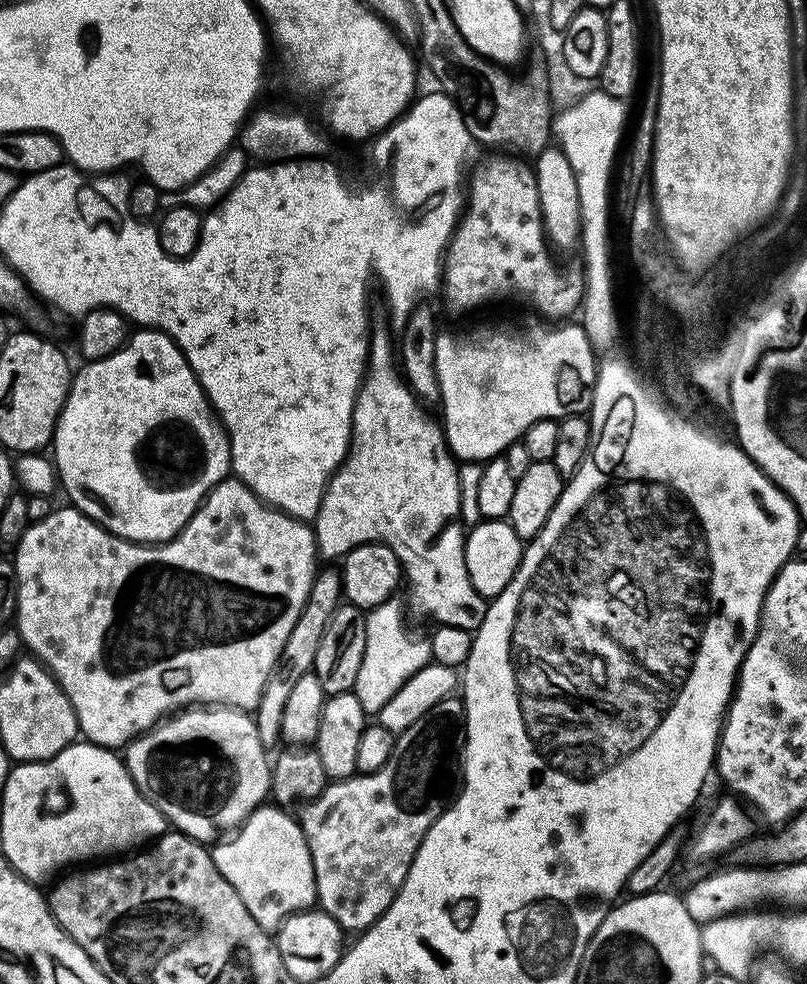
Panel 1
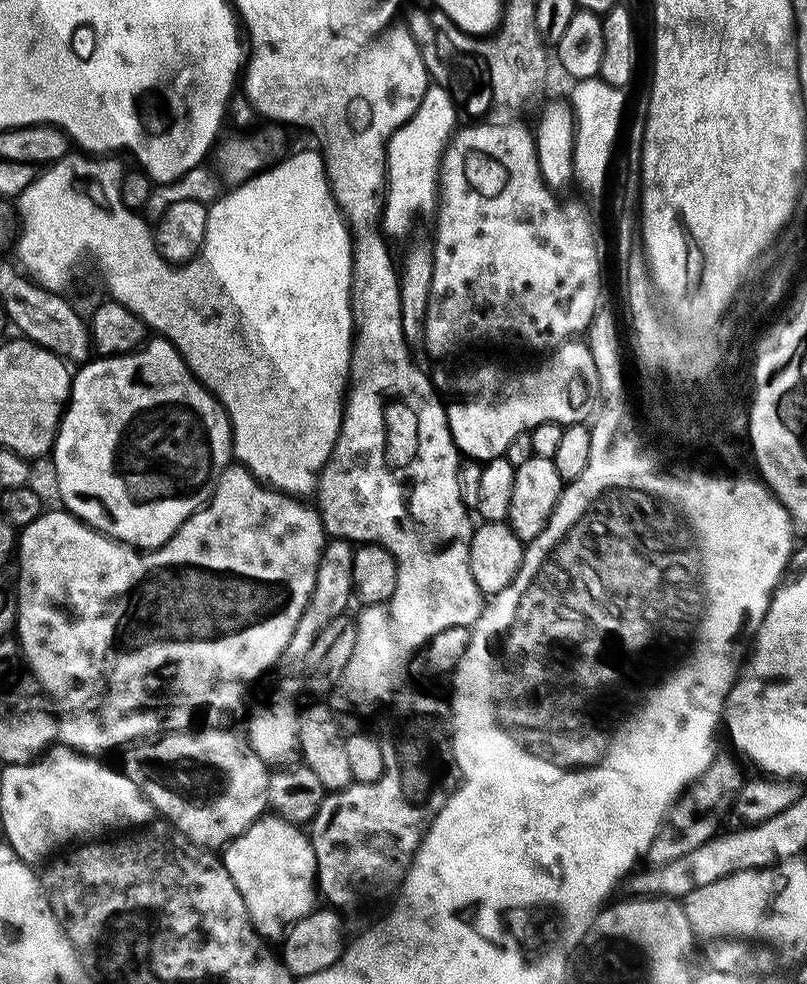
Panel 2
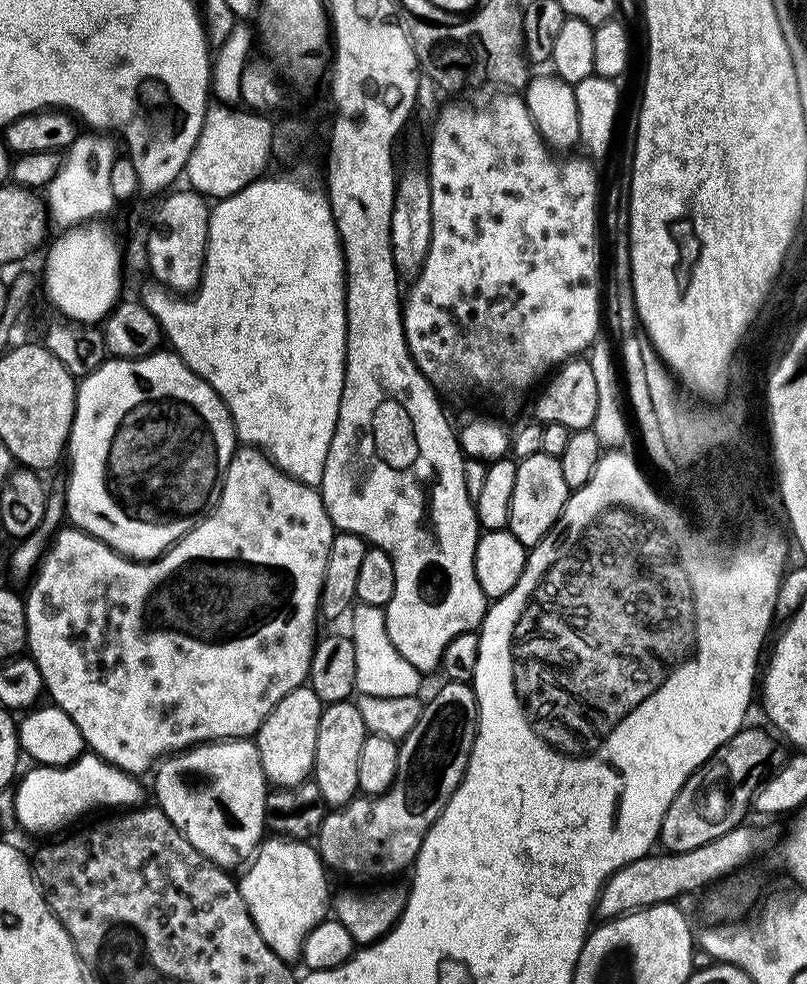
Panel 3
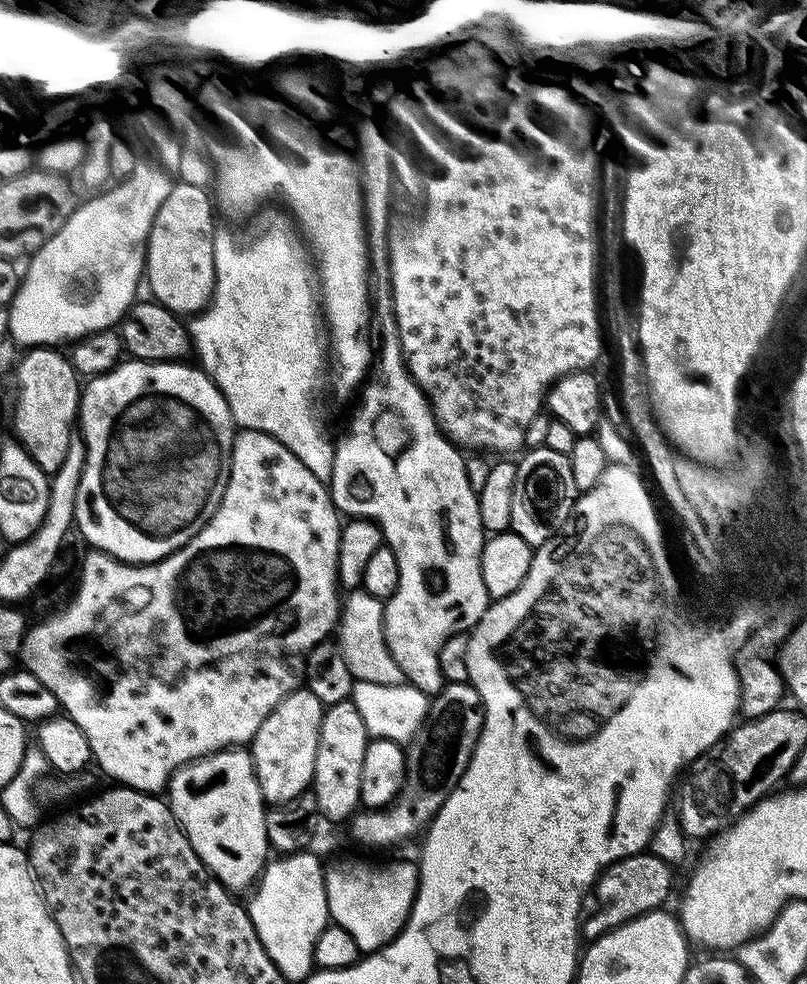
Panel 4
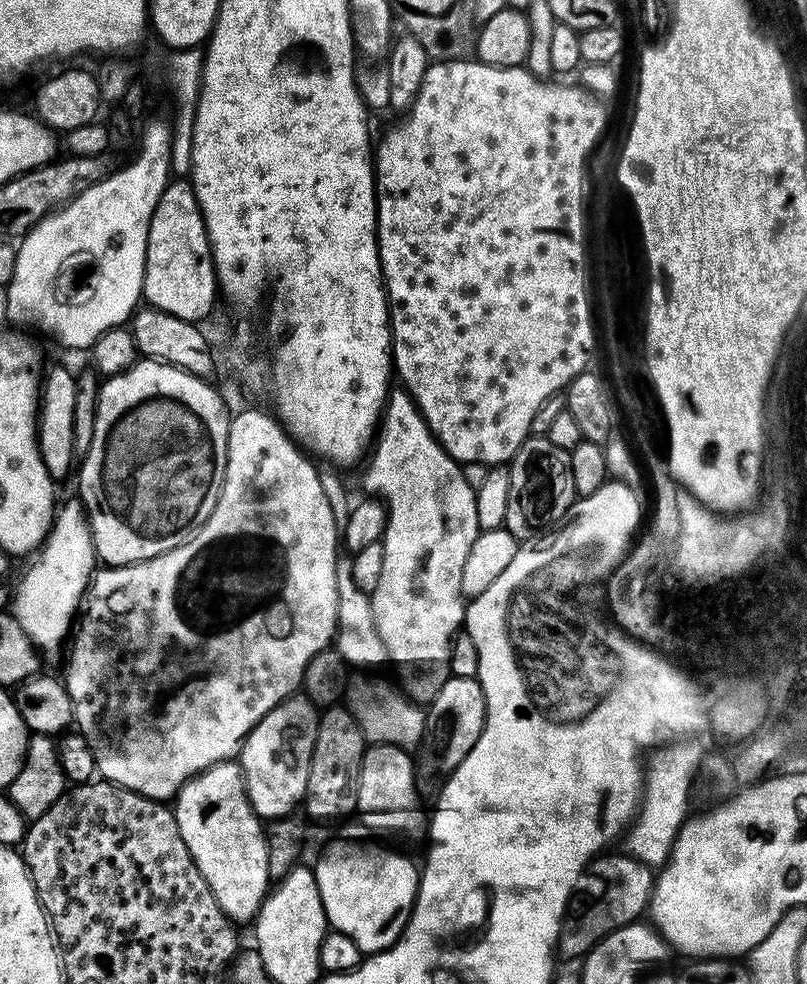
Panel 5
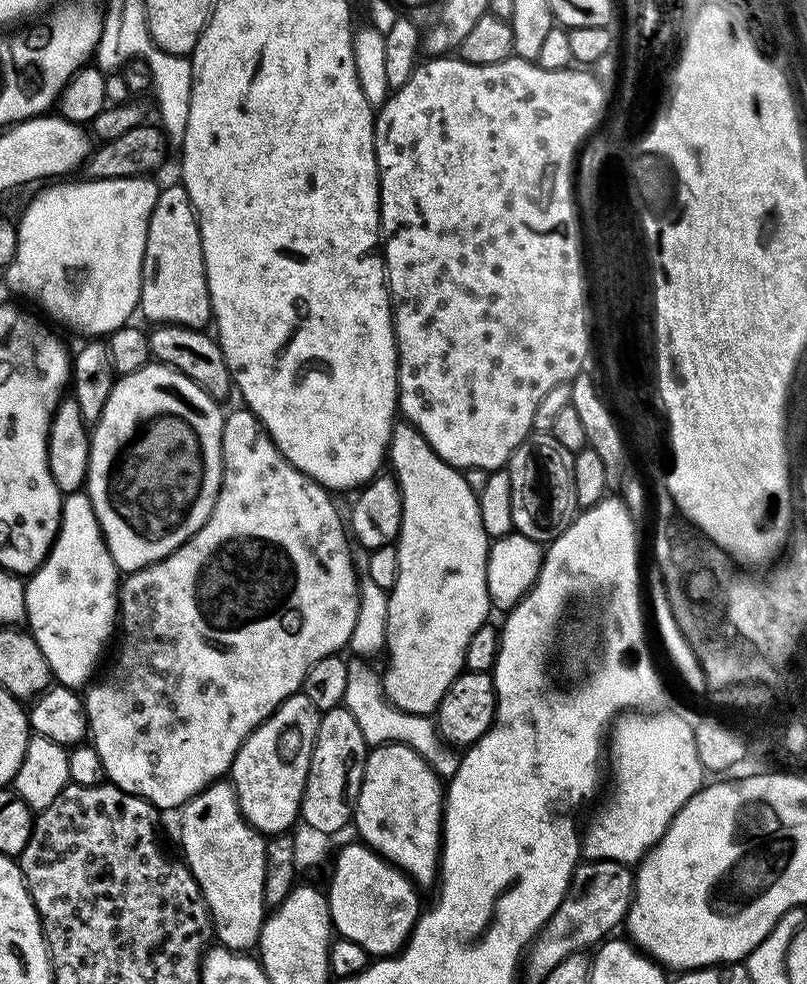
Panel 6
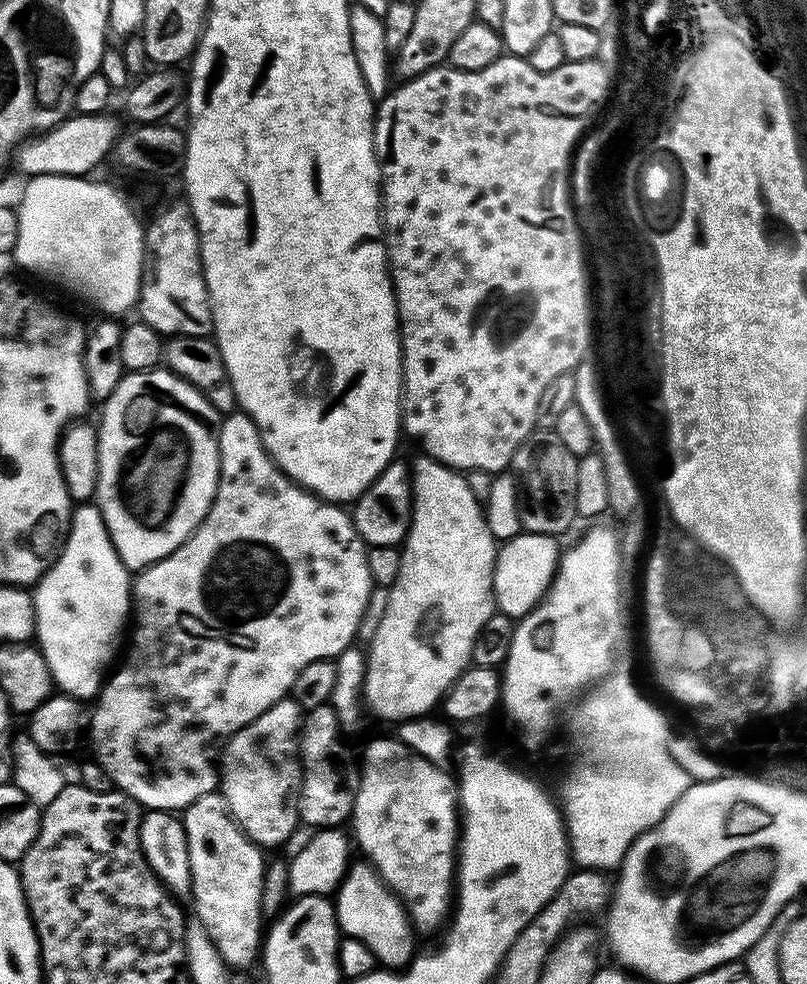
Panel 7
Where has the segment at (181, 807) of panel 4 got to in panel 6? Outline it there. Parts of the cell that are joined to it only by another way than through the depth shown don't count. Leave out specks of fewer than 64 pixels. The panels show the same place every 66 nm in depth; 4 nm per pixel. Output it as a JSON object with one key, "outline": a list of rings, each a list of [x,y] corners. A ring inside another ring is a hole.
{"outline":[[[217,782],[203,788],[183,805],[180,814],[182,856],[208,904],[215,939],[233,952],[255,949],[266,919],[262,894],[264,840],[261,833],[249,826],[240,813],[236,790],[228,782]]]}

